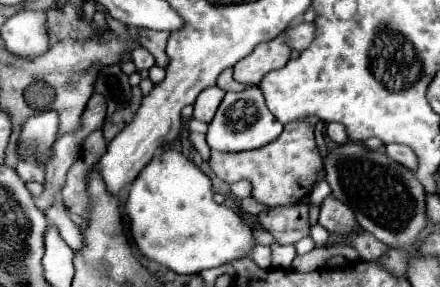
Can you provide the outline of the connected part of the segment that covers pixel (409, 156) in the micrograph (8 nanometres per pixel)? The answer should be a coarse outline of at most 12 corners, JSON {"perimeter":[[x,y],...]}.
{"perimeter":[[388,144],[386,154],[410,172],[418,170],[418,158],[410,146]]}

